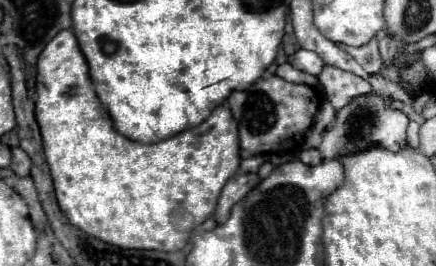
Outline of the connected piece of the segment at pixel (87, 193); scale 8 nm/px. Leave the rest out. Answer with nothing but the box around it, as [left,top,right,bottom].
[35,29,241,249]

